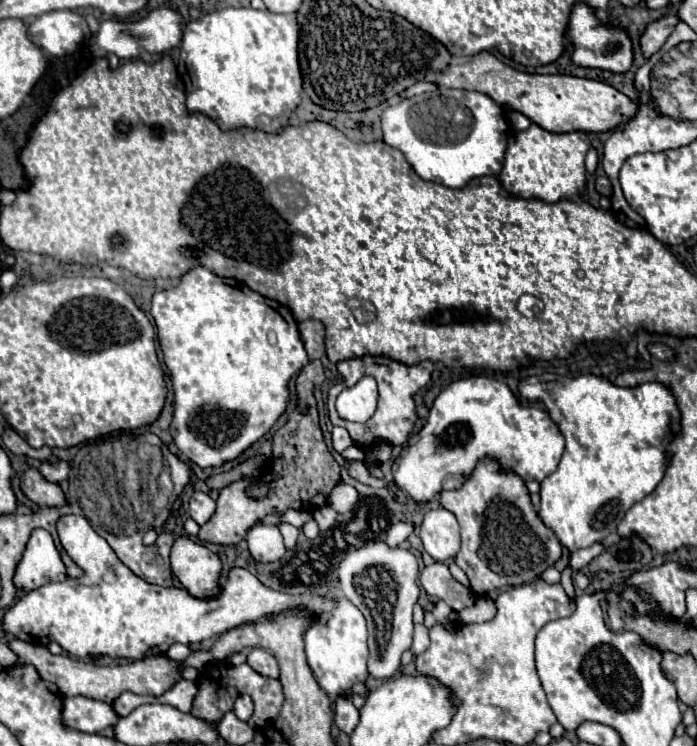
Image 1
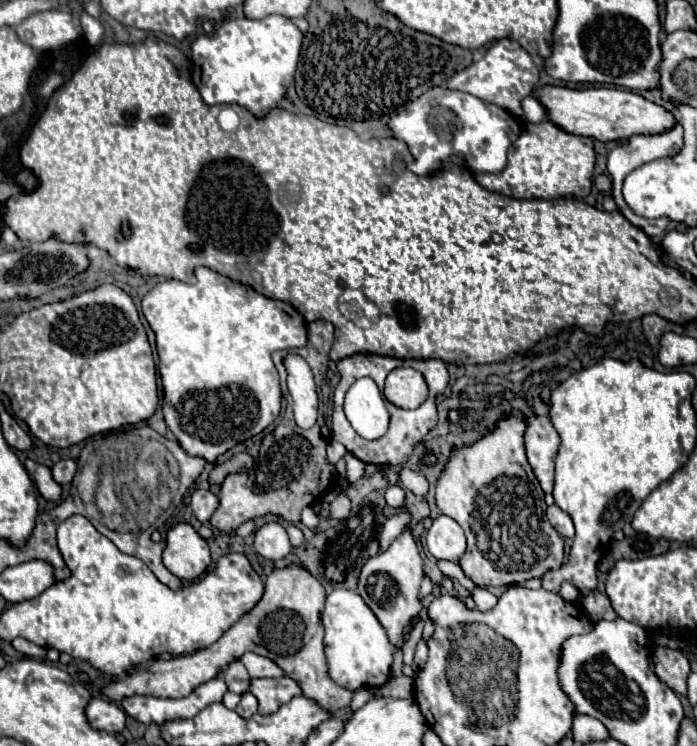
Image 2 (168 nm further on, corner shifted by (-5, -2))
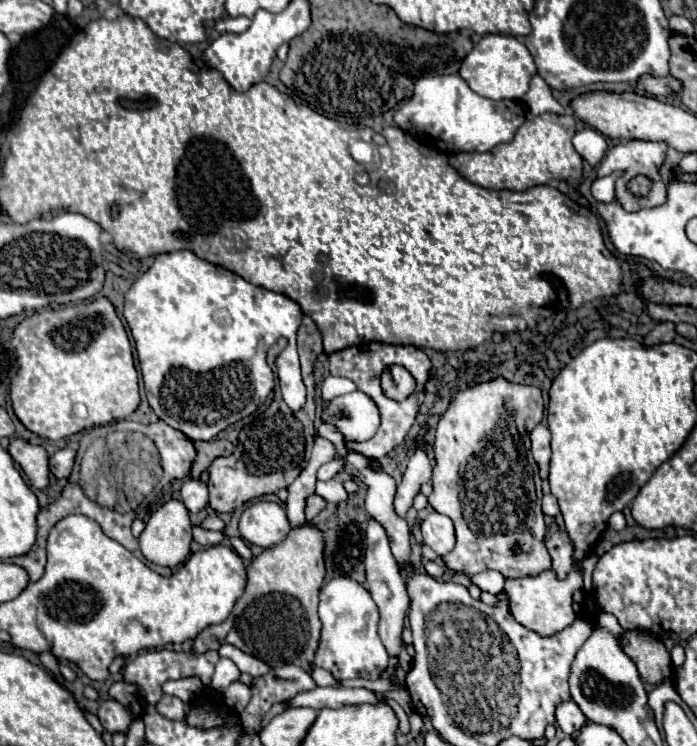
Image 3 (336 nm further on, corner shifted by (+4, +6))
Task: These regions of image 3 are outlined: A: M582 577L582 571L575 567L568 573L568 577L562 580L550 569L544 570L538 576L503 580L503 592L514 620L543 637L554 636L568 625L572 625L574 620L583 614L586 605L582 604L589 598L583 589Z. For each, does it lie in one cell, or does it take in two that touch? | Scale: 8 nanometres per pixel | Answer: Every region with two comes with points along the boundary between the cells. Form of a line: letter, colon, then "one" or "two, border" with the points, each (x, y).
A: one

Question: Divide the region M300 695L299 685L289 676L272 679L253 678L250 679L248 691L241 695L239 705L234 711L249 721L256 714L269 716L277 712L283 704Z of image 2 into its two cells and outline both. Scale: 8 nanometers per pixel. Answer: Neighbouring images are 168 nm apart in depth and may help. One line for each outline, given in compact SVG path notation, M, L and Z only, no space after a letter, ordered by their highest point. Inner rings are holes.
M286 675L281 678L250 679L248 691L257 698L258 714L261 716L269 716L277 712L283 704L301 695L297 682Z
M245 691L243 695L241 695L241 700L239 705L234 709L241 718L248 720L252 718L253 715L258 714L258 700L251 694L249 691Z

